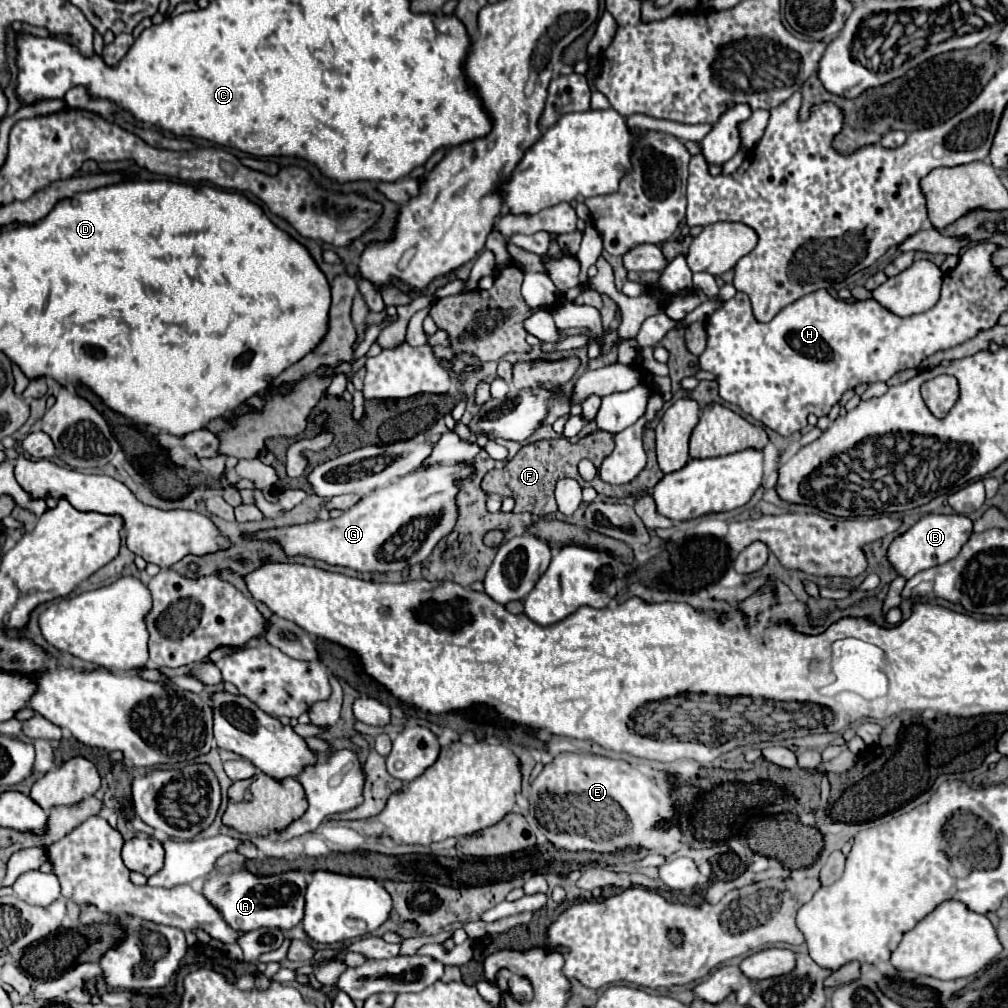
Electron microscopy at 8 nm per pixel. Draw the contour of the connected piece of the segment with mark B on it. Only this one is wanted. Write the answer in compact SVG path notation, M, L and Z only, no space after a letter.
M928 514L928 516L922 516L904 534L896 536L892 540L892 544L888 546L886 556L888 556L888 562L892 564L892 568L900 576L912 578L920 570L932 568L936 564L946 564L948 560L952 560L960 552L960 548L966 544L970 534L972 534L972 520L962 516L962 514L952 514L952 516Z

